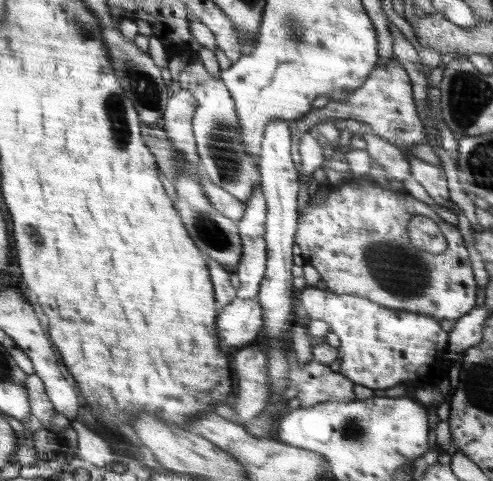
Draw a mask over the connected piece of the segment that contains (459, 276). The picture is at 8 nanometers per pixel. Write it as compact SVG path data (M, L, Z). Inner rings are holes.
M356 177L356 182L349 180L348 182L343 182L337 187L334 187L326 197L324 201L316 203L314 198L310 198L308 203L300 210L300 228L296 232L296 246L300 247L300 254L305 262L305 264L311 264L316 268L321 276L322 282L326 283L327 289L333 293L339 293L340 295L355 295L366 298L370 301L375 301L384 307L391 309L403 309L407 312L419 313L420 315L427 315L428 317L434 317L436 320L442 322L444 318L460 318L467 315L468 312L472 311L474 304L476 302L476 282L474 282L474 274L472 274L472 264L470 264L470 258L468 258L468 252L466 252L466 246L462 242L462 236L458 232L457 226L452 226L451 223L446 224L428 204L412 198L412 195L408 192L391 191L381 188L376 185L376 182L372 180L364 180L360 177ZM412 216L422 216L424 218L430 218L434 220L436 224L440 227L442 236L446 241L445 250L440 254L432 254L427 250L422 250L418 247L412 245L410 241L410 235L408 235L408 222Z

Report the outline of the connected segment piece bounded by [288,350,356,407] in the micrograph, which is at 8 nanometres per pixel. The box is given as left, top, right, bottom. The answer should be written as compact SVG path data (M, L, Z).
M294 350L288 352L288 379L296 386L298 402L302 407L310 407L326 401L354 401L355 383L339 372L317 360L299 364Z

